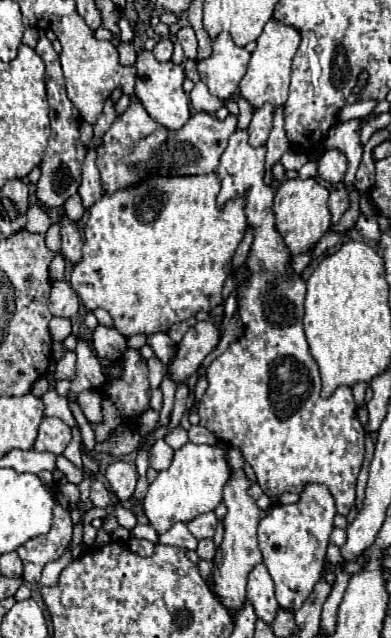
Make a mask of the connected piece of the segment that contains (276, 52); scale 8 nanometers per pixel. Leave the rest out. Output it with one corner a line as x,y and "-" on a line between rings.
274,18
264,26
264,32
256,42
256,50
252,52
252,58
248,62
248,70
240,82
240,94
254,108
260,108
264,102
270,102
274,108
278,108
280,104
286,102
288,86
290,86
290,64
298,50
298,44
300,44
300,34
292,26
280,24

